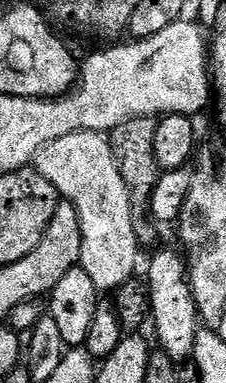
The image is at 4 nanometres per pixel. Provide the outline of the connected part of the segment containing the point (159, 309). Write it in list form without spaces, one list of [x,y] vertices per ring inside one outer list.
[[[154,251],[149,260],[149,310],[151,328],[157,331],[157,340],[161,343],[160,351],[178,362],[185,362],[193,355],[193,347],[197,341],[199,313],[193,292],[189,288],[187,264],[173,252]]]

